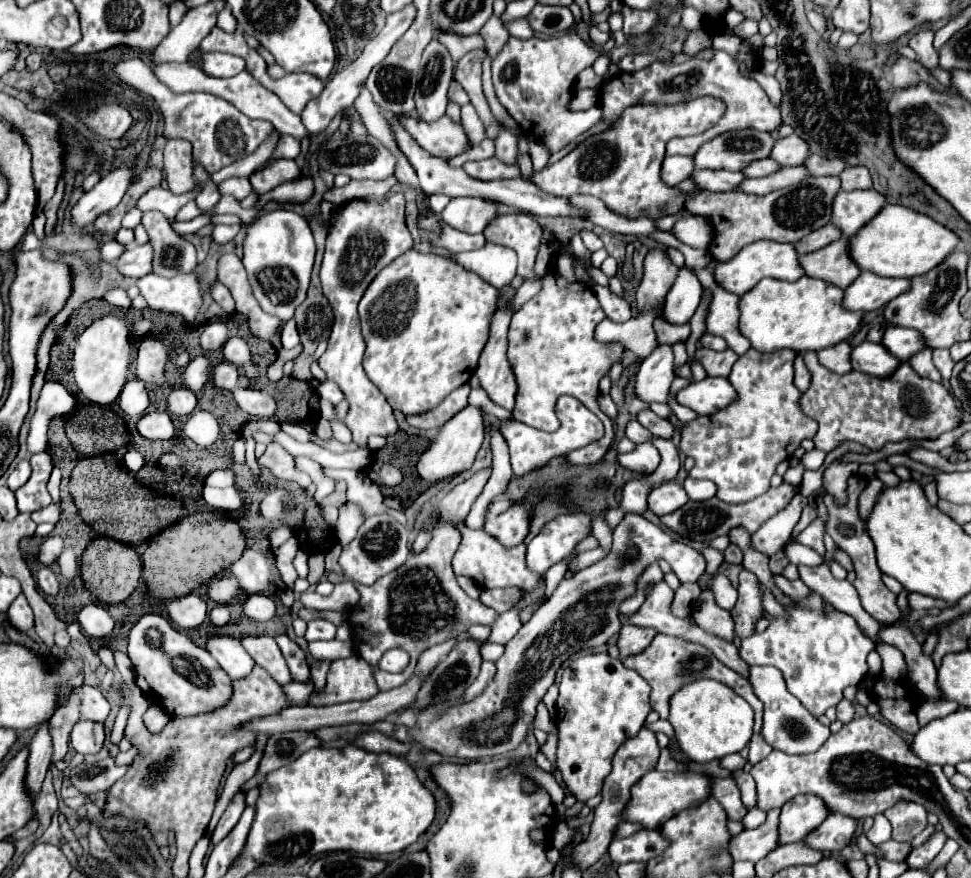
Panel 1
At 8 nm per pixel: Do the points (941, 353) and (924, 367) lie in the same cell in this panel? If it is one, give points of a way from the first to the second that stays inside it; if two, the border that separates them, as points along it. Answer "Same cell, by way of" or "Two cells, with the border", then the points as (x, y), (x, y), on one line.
Two cells, with the border (932, 349), (932, 361), (934, 367), (941, 373), (942, 383)

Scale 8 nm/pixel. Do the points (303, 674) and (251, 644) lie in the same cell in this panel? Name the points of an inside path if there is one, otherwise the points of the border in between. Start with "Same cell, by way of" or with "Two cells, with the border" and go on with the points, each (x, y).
Two cells, with the border (274, 637), (277, 646), (279, 646), (287, 661), (294, 681)

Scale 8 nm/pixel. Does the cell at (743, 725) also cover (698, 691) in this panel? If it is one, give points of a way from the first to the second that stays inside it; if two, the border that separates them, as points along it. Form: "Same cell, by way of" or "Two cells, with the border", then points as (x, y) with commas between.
Same cell, by way of (741, 716), (726, 699)

